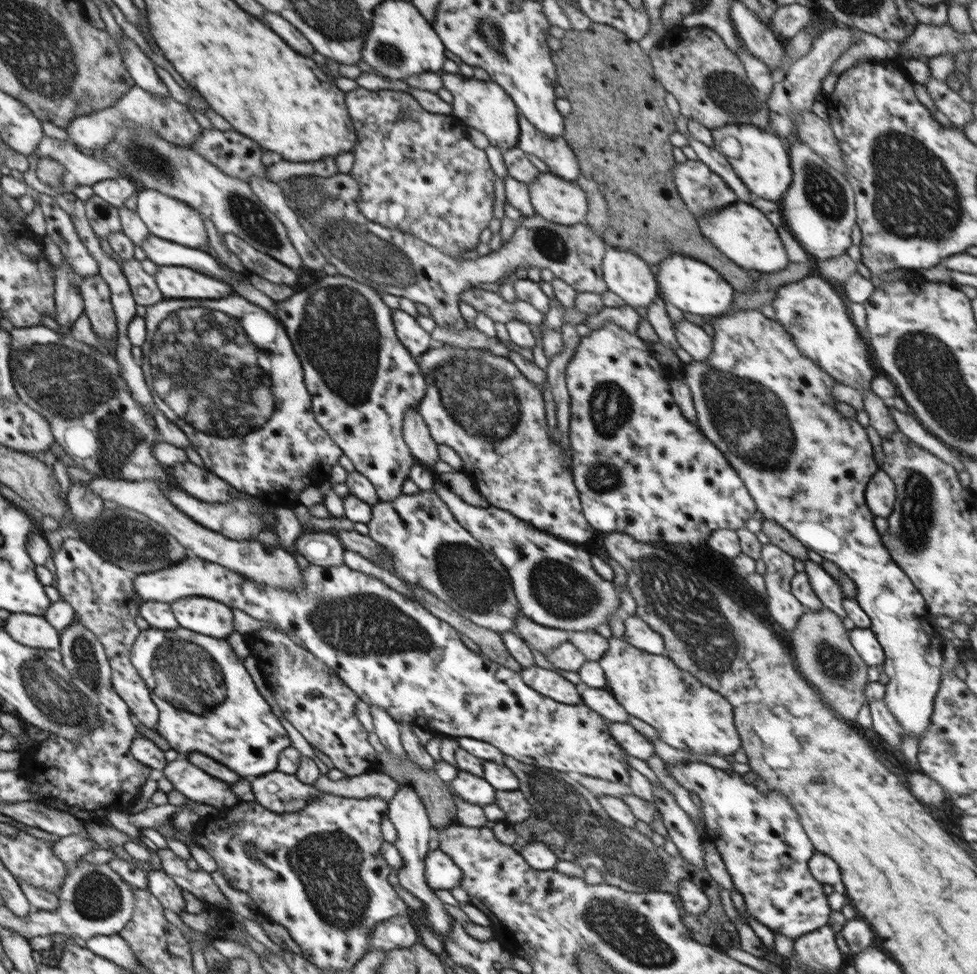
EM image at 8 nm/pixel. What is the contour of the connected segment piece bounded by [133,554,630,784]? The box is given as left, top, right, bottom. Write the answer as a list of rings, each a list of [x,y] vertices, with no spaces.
[[[189,554],[186,556],[184,561],[180,561],[158,571],[136,575],[133,577],[133,580],[134,593],[136,593],[136,597],[140,597],[143,602],[156,600],[156,602],[162,603],[170,602],[170,605],[172,605],[174,600],[184,598],[184,596],[206,596],[206,598],[220,600],[222,604],[230,606],[230,608],[239,608],[240,610],[246,612],[246,614],[252,616],[252,618],[256,618],[256,620],[272,622],[277,624],[280,628],[282,628],[282,630],[290,630],[292,634],[296,634],[297,637],[300,637],[304,641],[304,648],[306,648],[312,656],[316,656],[316,658],[318,658],[324,666],[327,666],[330,671],[338,675],[339,678],[348,685],[348,688],[351,688],[357,694],[358,698],[370,705],[380,705],[390,713],[390,716],[396,722],[412,723],[416,728],[421,727],[422,730],[424,730],[424,732],[429,736],[441,735],[443,737],[451,738],[475,738],[476,740],[482,740],[482,742],[492,744],[492,746],[499,748],[505,756],[511,756],[524,764],[558,770],[571,775],[590,775],[594,778],[601,778],[602,780],[629,784],[629,765],[628,760],[626,759],[626,753],[624,753],[625,750],[616,742],[616,740],[614,740],[614,737],[611,736],[607,721],[601,717],[600,714],[594,712],[589,706],[586,706],[583,702],[580,704],[564,704],[554,700],[553,698],[544,696],[537,690],[530,688],[529,685],[522,680],[519,672],[491,662],[485,655],[472,652],[472,650],[469,650],[467,646],[462,643],[460,635],[458,635],[459,632],[455,628],[452,628],[450,624],[440,620],[437,616],[428,612],[428,610],[426,610],[426,608],[422,605],[396,592],[396,590],[393,590],[390,586],[387,586],[376,577],[352,570],[345,565],[330,567],[310,565],[303,570],[302,578],[304,578],[304,587],[302,587],[302,589],[281,591],[276,587],[262,585],[250,579],[246,579],[244,576],[234,573],[232,570],[226,569],[220,564],[196,558]]]

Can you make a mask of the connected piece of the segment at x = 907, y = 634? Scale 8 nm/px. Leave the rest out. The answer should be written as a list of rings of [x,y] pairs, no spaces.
[[[749,308],[748,310],[739,310],[734,314],[726,314],[724,317],[713,318],[710,323],[716,331],[716,335],[713,338],[713,351],[707,360],[702,362],[695,360],[694,363],[688,363],[684,371],[684,379],[686,379],[687,385],[691,388],[694,404],[698,411],[697,425],[715,446],[722,451],[722,454],[726,456],[731,466],[738,473],[738,476],[742,479],[742,482],[746,485],[748,492],[756,503],[757,515],[765,520],[776,522],[787,532],[790,532],[801,544],[804,544],[806,548],[818,553],[824,560],[834,562],[856,584],[857,597],[855,600],[860,605],[860,608],[870,617],[870,630],[876,635],[885,653],[884,674],[887,674],[890,680],[885,684],[885,697],[883,700],[890,709],[890,712],[896,717],[896,720],[902,725],[905,732],[903,739],[907,734],[917,734],[920,740],[930,724],[934,699],[939,691],[944,673],[942,669],[944,663],[944,638],[938,634],[938,629],[932,626],[927,604],[922,594],[914,587],[906,573],[892,561],[890,553],[884,549],[882,538],[875,528],[873,522],[875,516],[872,515],[866,504],[865,492],[868,481],[879,471],[879,467],[876,464],[875,455],[872,452],[872,445],[868,435],[866,435],[866,430],[856,419],[847,419],[836,410],[837,401],[830,394],[832,387],[836,383],[835,380],[813,360],[810,360],[798,350],[798,347],[794,344],[793,337],[777,321],[769,320],[758,309]]]

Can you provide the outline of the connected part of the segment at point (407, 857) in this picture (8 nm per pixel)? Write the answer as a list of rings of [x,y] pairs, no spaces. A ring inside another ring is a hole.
[[[401,786],[396,792],[396,796],[389,802],[389,819],[395,824],[395,829],[398,833],[396,848],[400,851],[403,858],[403,867],[398,871],[399,883],[402,888],[409,890],[416,898],[419,898],[425,906],[428,914],[428,926],[440,938],[444,938],[450,930],[451,922],[454,918],[444,907],[444,903],[434,894],[434,890],[428,886],[426,882],[425,858],[429,853],[428,841],[431,822],[426,812],[426,807],[422,804],[420,796],[414,792],[414,789],[409,786]]]

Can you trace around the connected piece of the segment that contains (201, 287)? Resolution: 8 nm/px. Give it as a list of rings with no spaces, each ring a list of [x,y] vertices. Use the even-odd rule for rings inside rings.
[[[159,266],[154,275],[162,298],[222,298],[232,288],[216,278],[185,266]]]

